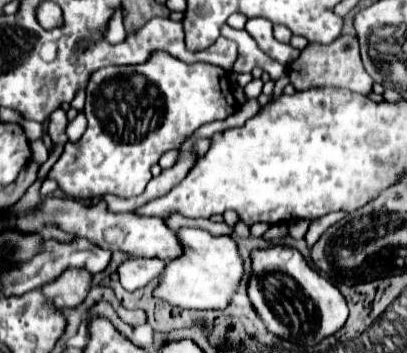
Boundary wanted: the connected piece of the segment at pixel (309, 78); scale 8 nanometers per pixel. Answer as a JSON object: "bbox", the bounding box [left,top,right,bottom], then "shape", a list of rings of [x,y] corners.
{"bbox":[287,35,375,95],"shape":[[[341,35],[339,39],[335,39],[329,45],[309,43],[301,51],[301,55],[293,61],[293,65],[287,65],[287,75],[289,75],[295,91],[303,91],[307,87],[329,87],[329,85],[333,85],[333,87],[351,89],[355,93],[371,95],[373,85],[375,85],[373,77],[365,71],[365,67],[361,63],[357,35]]]}

